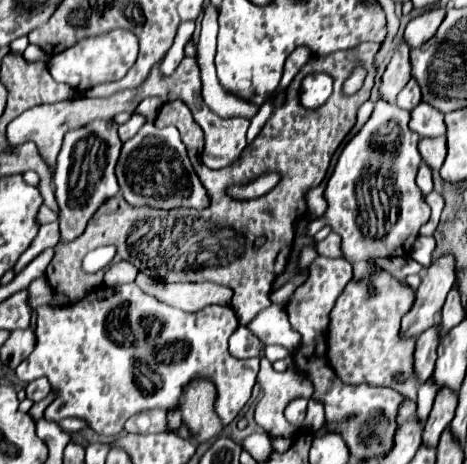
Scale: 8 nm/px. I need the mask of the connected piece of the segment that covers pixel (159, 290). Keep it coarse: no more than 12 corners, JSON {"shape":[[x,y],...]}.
{"shape":[[135,280],[157,300],[197,312],[211,304],[229,306],[227,286],[207,282],[167,284]]}

